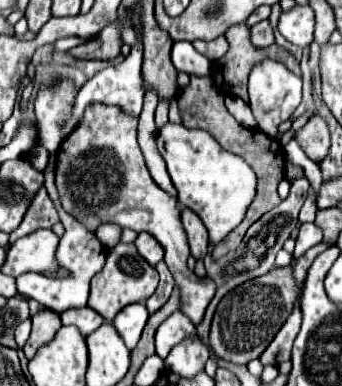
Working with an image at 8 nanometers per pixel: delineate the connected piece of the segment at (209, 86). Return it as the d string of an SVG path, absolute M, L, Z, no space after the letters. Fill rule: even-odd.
M195 75L191 77L191 83L189 83L185 89L181 89L181 93L177 95L179 113L181 113L181 123L183 123L185 127L203 129L203 131L211 133L223 149L245 157L247 163L255 169L257 179L259 179L257 195L255 195L253 203L251 203L251 207L249 207L249 211L247 211L247 217L245 217L243 223L241 223L239 227L235 227L221 243L217 243L217 245L213 247L213 253L211 253L213 259L223 257L223 255L227 255L229 251L237 249L239 243L243 241L245 231L247 231L263 213L271 211L275 205L281 203L281 199L279 199L279 195L277 195L277 185L279 185L279 181L285 177L285 151L283 151L283 145L281 145L277 139L267 137L267 135L265 135L263 131L259 131L259 129L247 129L247 127L243 127L241 123L237 123L237 121L233 119L233 115L225 109L223 99L225 99L225 97L215 89L215 83L213 83L211 77L195 77Z

